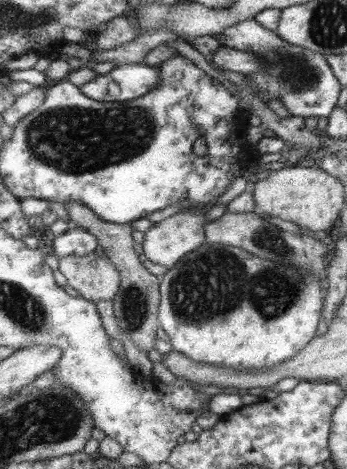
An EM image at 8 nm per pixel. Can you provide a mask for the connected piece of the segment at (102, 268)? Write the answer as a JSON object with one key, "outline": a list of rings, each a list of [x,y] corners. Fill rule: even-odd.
{"outline":[[[92,253],[87,257],[62,257],[58,270],[64,274],[66,282],[91,302],[113,300],[119,292],[120,271],[109,258],[99,258]]]}

